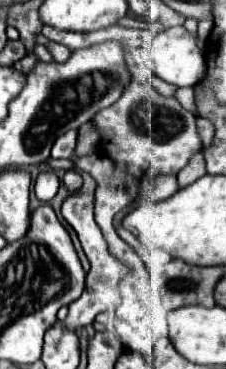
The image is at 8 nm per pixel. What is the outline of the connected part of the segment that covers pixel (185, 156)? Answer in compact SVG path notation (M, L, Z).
M116 23L114 27L92 31L92 33L74 33L74 31L44 27L42 35L50 41L56 41L68 47L70 51L86 49L104 41L116 41L122 45L126 69L132 73L130 83L124 87L120 99L114 105L96 113L92 121L100 131L98 151L110 157L112 161L126 165L130 175L134 175L136 179L138 177L154 179L160 173L176 175L182 167L186 167L190 157L202 149L202 141L196 133L196 123L194 123L196 117L190 111L186 111L178 101L166 99L166 97L162 99L162 95L156 93L156 89L150 85L150 77L156 76L152 71L154 61L150 55L156 35L152 35L148 29L126 29Z

